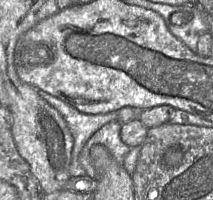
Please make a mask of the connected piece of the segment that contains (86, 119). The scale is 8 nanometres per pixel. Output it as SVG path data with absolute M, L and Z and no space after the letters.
M39 91L41 97L54 107L65 119L74 139L72 159L69 168L71 178L85 177L86 172L80 164L80 153L88 139L105 124L117 120L117 112L101 115L85 114L64 101L44 92Z

